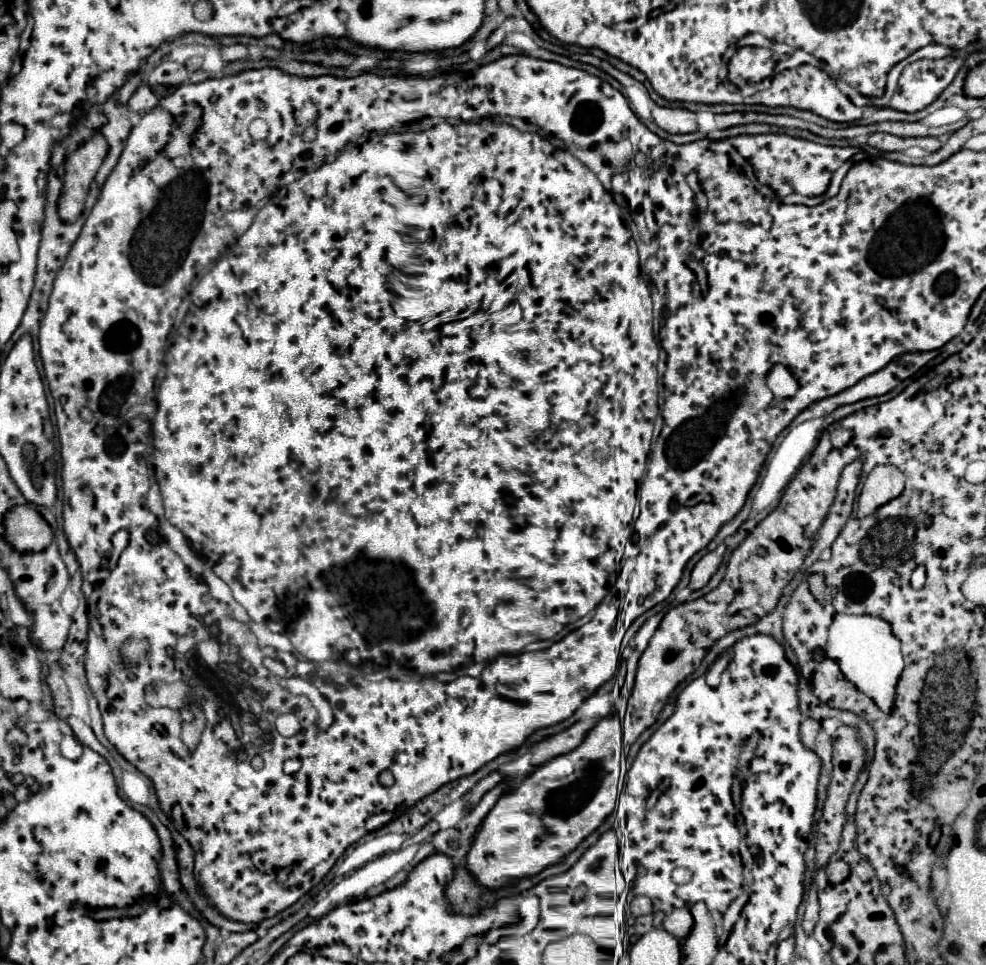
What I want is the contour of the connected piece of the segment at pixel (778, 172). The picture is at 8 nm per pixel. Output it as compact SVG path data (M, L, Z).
M755 134L755 136L737 136L729 140L735 150L751 164L755 162L757 180L769 184L775 194L785 196L791 192L797 194L823 194L829 186L831 174L849 160L859 148L837 148L823 146L801 138L791 138L787 134Z

